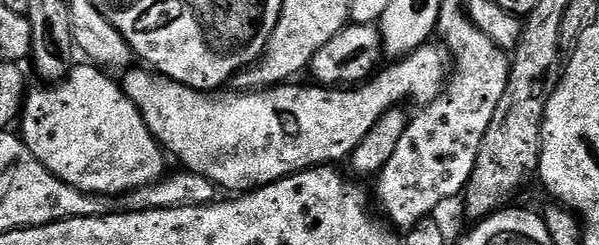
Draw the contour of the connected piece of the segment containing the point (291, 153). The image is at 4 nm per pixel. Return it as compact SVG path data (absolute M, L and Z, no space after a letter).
M434 43L421 45L414 53L395 60L387 69L379 68L369 79L353 87L283 83L265 91L229 91L221 95L181 85L168 77L155 75L149 68L141 68L125 70L123 77L126 78L121 78L120 84L128 99L140 111L159 145L164 147L171 158L179 157L189 172L204 175L215 186L222 188L223 185L231 189L231 194L241 195L268 185L271 181L299 173L302 169L345 162L364 139L364 135L376 127L386 112L406 103L402 101L418 101L419 106L429 105L441 95L448 80L448 53L445 48Z

